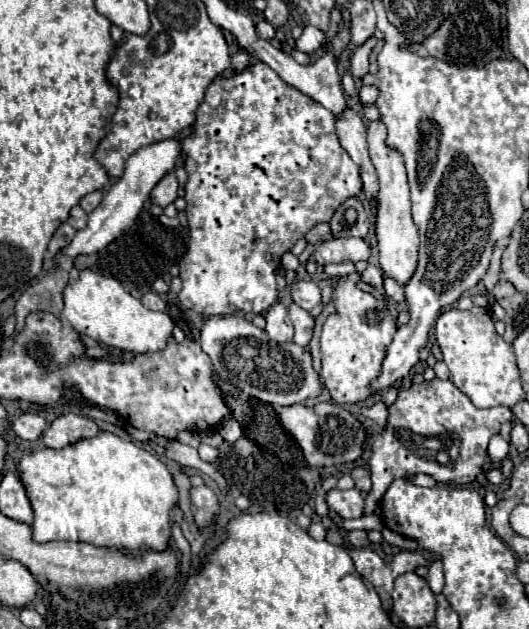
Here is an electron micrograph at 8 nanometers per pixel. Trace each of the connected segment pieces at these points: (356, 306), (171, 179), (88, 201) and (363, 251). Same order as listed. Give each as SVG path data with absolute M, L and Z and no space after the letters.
M344 276L338 288L332 292L332 300L336 312L326 318L320 336L320 376L332 396L332 402L358 404L370 396L368 384L380 374L380 364L386 356L386 348L396 334L396 320L382 300L376 300L372 294L356 288L356 276Z
M168 172L156 186L154 186L154 190L152 190L152 194L150 194L150 200L152 200L152 204L158 204L158 206L168 206L168 204L172 204L174 200L176 200L176 196L178 196L178 180L176 180L176 176L174 176L174 172Z
M98 190L98 192L90 192L90 194L86 194L86 196L80 200L80 206L90 214L100 202L102 202L102 192Z
M334 238L320 242L314 250L314 258L320 266L324 264L340 264L340 262L352 262L368 260L370 246L362 238Z

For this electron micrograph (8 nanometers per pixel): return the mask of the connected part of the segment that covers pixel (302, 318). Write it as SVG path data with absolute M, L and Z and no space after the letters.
M296 303L290 305L290 320L294 326L294 342L300 346L308 346L313 335L314 318Z

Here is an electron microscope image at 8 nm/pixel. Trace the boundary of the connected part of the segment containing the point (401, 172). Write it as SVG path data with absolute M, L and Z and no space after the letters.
M380 120L368 124L370 158L374 162L374 168L380 180L376 238L378 238L378 250L380 250L380 266L384 274L392 276L400 284L406 284L412 272L416 270L420 240L418 240L418 228L412 222L412 214L410 214L410 186L408 186L406 168L404 168L404 156L396 148L386 144L386 136L388 136L388 130Z

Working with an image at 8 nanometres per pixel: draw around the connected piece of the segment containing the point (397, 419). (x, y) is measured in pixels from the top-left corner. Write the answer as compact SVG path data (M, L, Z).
M438 378L400 390L388 412L388 424L372 446L372 490L366 494L366 514L374 512L376 502L396 478L408 474L422 472L446 486L470 484L482 472L488 440L498 434L502 422L512 420L510 408L476 408L450 380Z

